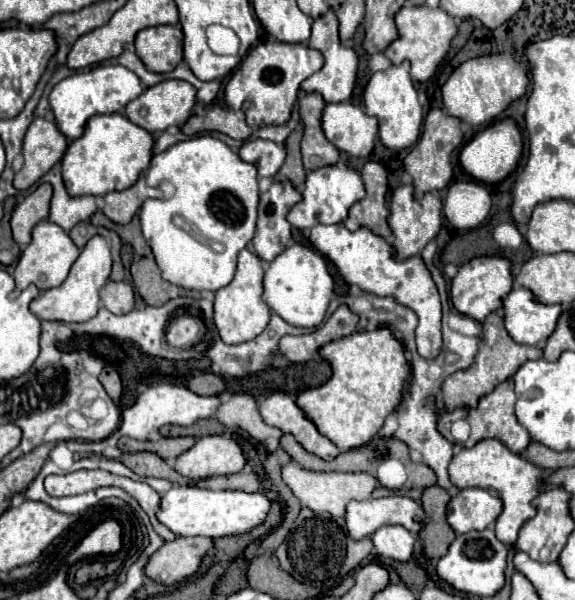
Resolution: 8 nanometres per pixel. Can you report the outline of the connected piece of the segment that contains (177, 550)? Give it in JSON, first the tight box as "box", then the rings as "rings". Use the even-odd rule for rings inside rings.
{"box":[144,537,212,583],"rings":[[[176,537],[172,543],[164,543],[150,555],[144,573],[156,583],[178,583],[198,571],[202,557],[210,549],[212,539],[208,537]]]}

